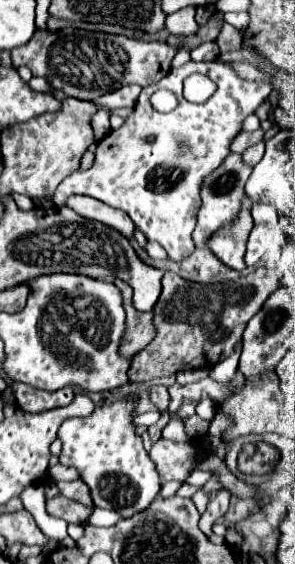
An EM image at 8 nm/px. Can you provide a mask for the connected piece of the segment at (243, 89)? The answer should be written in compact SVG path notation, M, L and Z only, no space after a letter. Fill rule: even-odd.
M189 61L179 69L171 69L159 83L149 85L141 91L139 101L135 105L135 111L131 113L129 119L119 129L109 131L99 143L97 143L97 153L95 153L95 163L89 171L85 173L71 173L61 185L57 187L55 193L55 207L63 207L69 195L91 195L111 207L123 209L137 229L145 233L149 241L155 241L163 245L163 249L169 253L171 261L183 261L195 251L193 243L193 229L197 225L197 213L201 209L201 183L203 179L213 173L225 157L231 153L231 143L233 139L241 133L243 121L247 115L255 113L255 109L269 97L269 93L275 87L267 81L247 81L241 79L235 69L227 61ZM193 73L203 73L211 81L217 83L217 91L205 101L205 103L189 103L183 97L183 79L187 79ZM159 89L175 89L175 95L179 99L179 105L171 113L161 113L153 109L151 105L151 95Z

